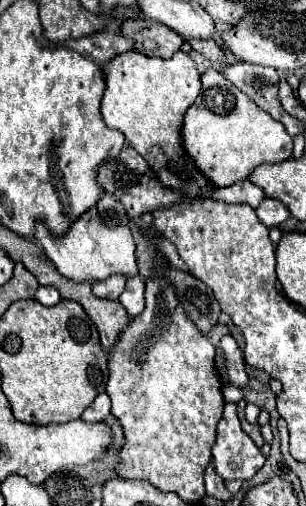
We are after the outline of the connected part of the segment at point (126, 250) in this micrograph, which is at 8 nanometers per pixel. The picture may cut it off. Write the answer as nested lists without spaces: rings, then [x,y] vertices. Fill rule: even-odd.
[[[104,194],[102,200],[86,214],[82,214],[68,234],[62,238],[54,238],[44,224],[36,224],[36,240],[44,248],[46,256],[54,262],[58,272],[76,282],[96,282],[106,280],[114,274],[122,274],[126,278],[138,276],[136,262],[136,242],[132,238],[132,230],[128,226],[128,214],[116,196]]]

